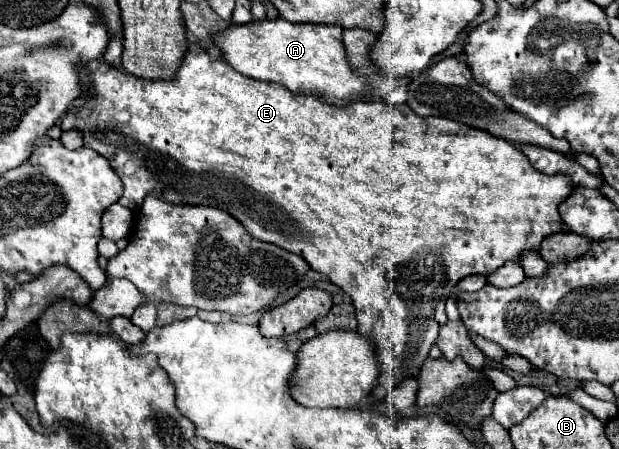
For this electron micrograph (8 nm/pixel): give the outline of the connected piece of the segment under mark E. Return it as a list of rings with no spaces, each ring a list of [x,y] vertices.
[[[192,43],[176,73],[176,79],[172,81],[138,79],[116,67],[106,67],[106,73],[104,69],[96,69],[92,71],[92,77],[94,97],[82,103],[82,107],[68,111],[68,115],[64,115],[62,119],[62,129],[80,129],[84,133],[84,143],[88,143],[88,147],[110,161],[112,169],[120,175],[124,183],[124,193],[118,203],[128,207],[130,211],[138,211],[146,193],[158,193],[170,203],[212,205],[236,217],[252,237],[276,243],[278,247],[284,247],[286,251],[304,257],[314,271],[326,275],[334,285],[350,295],[356,307],[358,335],[372,341],[372,345],[376,347],[376,359],[382,363],[384,375],[380,375],[378,385],[370,391],[370,403],[386,399],[406,377],[418,377],[430,347],[436,343],[440,325],[446,323],[446,313],[438,313],[436,305],[442,305],[444,299],[452,295],[460,279],[468,275],[488,275],[502,267],[506,261],[514,261],[520,265],[522,251],[540,251],[540,243],[546,237],[554,233],[570,233],[568,225],[558,213],[558,205],[572,193],[568,177],[548,177],[532,169],[524,153],[520,153],[520,149],[516,149],[512,143],[446,117],[420,117],[412,113],[406,103],[390,105],[386,101],[352,101],[344,107],[330,105],[314,95],[296,95],[282,85],[248,79],[246,75],[232,69],[226,61],[210,61],[208,53],[200,45]]]

